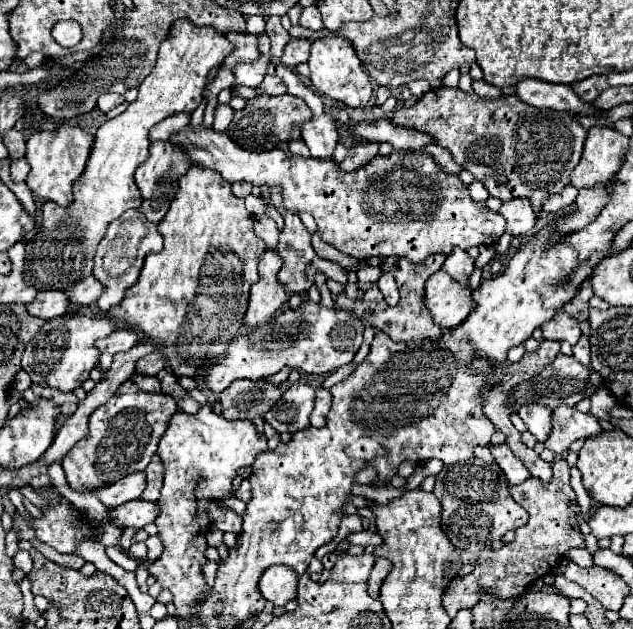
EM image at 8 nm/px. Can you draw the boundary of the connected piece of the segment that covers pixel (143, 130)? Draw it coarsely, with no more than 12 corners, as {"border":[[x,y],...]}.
{"border":[[180,20],[138,98],[98,128],[74,202],[42,206],[24,280],[92,276],[108,224],[142,204],[152,126],[194,112],[232,44]]}

